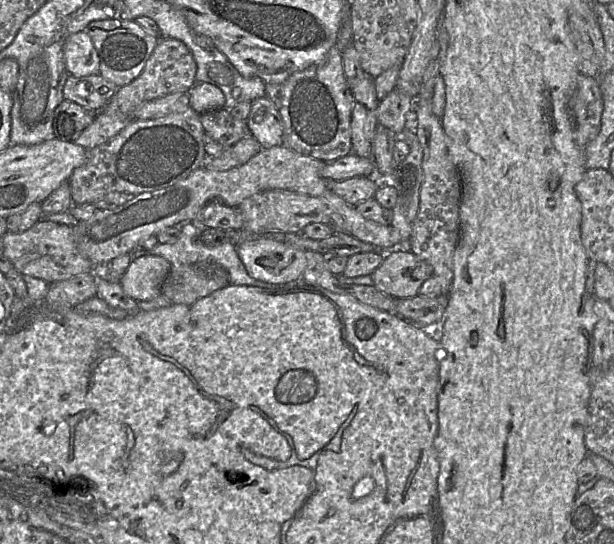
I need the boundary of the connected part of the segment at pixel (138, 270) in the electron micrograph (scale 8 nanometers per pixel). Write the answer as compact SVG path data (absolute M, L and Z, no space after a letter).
M157 255L134 257L119 280L124 292L137 302L161 297L161 287L171 270L168 260Z

